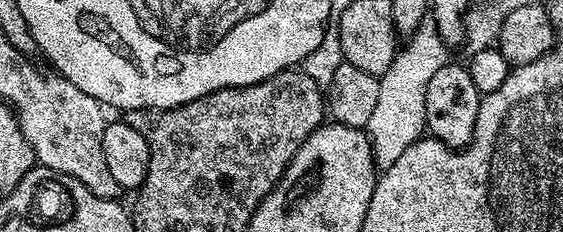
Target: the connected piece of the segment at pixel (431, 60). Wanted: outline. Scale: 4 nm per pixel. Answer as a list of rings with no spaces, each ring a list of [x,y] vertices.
[[[432,19],[422,20],[421,25],[413,31],[398,47],[397,57],[391,66],[379,77],[379,99],[371,122],[367,125],[367,135],[373,147],[373,161],[378,169],[384,170],[395,166],[399,154],[407,150],[415,141],[422,139],[425,127],[425,107],[427,106],[427,82],[446,62],[445,44],[442,33]]]

